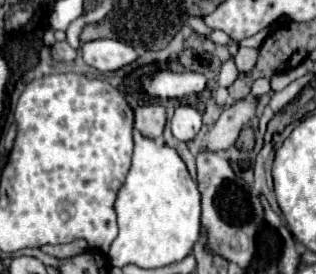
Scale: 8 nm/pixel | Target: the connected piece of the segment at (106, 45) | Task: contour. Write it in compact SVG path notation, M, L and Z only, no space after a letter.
M93 40L83 44L83 58L99 72L115 72L133 64L139 54L119 40Z

